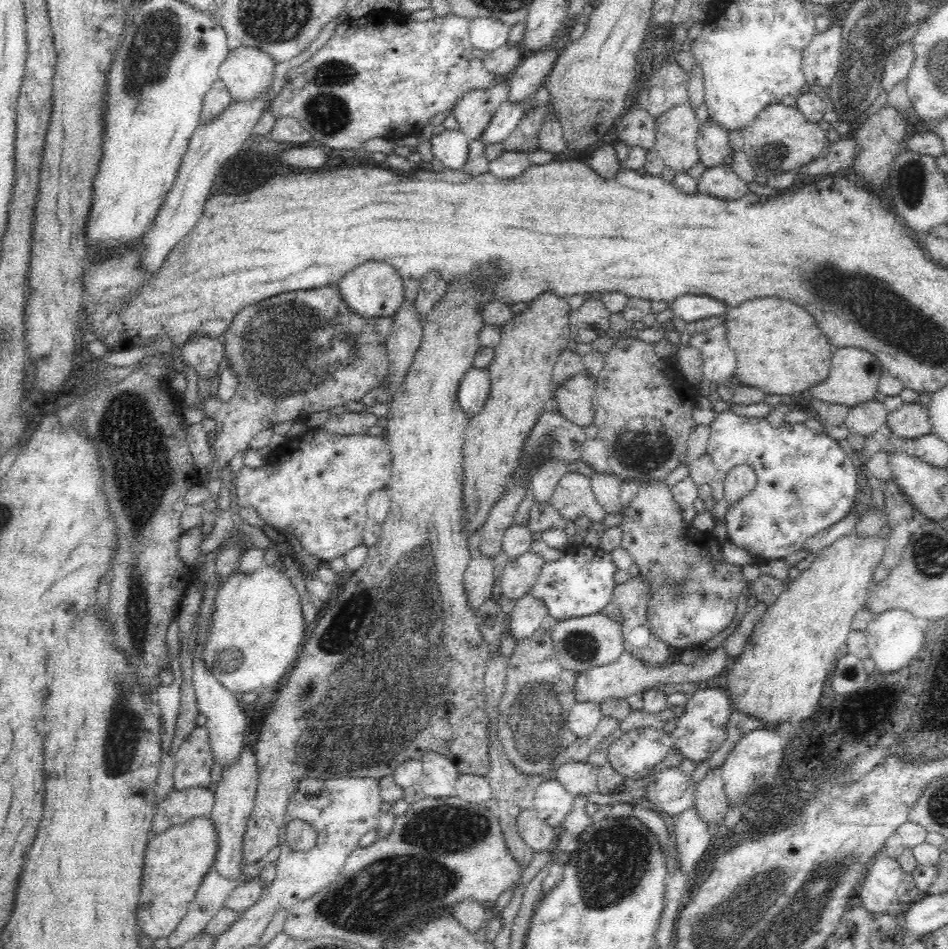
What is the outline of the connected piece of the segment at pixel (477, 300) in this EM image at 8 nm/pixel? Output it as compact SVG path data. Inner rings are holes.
M468 279L452 281L442 300L422 320L422 338L420 346L414 355L410 368L407 370L403 385L393 394L386 419L388 424L384 429L384 438L390 444L392 453L392 476L388 486L384 489L390 498L389 512L382 526L378 541L369 547L368 558L361 568L354 571L349 582L340 583L339 597L325 605L312 636L305 641L303 650L298 655L291 669L276 688L272 710L268 712L260 730L257 742L254 744L254 757L259 770L255 803L249 818L249 823L243 838L243 866L262 860L271 848L277 846L279 836L284 828L286 800L298 788L304 778L372 778L379 780L384 776L392 776L396 766L406 759L420 761L427 752L436 752L448 758L456 765L460 774L474 774L485 776L489 771L489 718L485 707L485 670L490 656L490 646L484 641L480 629L475 626L475 611L467 599L464 576L466 568L472 558L468 546L471 532L462 527L462 510L464 508L463 485L463 446L465 432L469 425L469 418L456 401L456 392L462 377L472 368L472 359L476 350L480 348L478 332L485 322L480 317L479 309L493 300L492 295L482 294L476 285Z

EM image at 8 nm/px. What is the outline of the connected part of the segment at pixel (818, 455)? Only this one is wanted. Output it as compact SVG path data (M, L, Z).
M731 410L716 413L708 425L710 436L707 453L713 458L717 468L715 477L709 482L712 499L718 503L724 498L723 484L729 470L734 466L748 464L756 473L755 487L741 500L728 508L726 521L727 540L740 549L745 549L756 559L775 560L786 558L804 548L812 536L828 529L828 526L843 520L855 506L858 497L858 471L852 458L848 456L833 437L806 427L804 423L794 423L774 427L766 416L745 417Z

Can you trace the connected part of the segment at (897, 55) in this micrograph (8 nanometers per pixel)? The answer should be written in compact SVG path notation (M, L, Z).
M910 41L895 46L895 50L883 62L884 73L882 74L881 81L882 95L890 93L890 90L896 84L905 82L913 66L914 58L914 50Z

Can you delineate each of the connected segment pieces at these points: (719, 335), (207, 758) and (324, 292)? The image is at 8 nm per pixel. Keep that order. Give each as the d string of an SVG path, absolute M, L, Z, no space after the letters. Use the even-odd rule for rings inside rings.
M720 322L703 333L691 336L689 345L700 351L703 377L720 385L730 380L736 370L736 355L727 343L727 328Z
M196 727L176 751L173 787L176 790L208 788L212 765L207 728Z
M330 283L314 290L292 290L290 292L283 292L272 296L271 298L266 298L257 304L244 306L242 310L238 310L238 312L236 312L236 316L232 318L230 326L228 326L228 328L226 328L221 335L222 342L224 343L224 358L227 360L230 371L236 375L236 390L234 396L227 402L227 404L209 401L203 406L205 416L213 418L215 421L222 422L223 426L222 432L216 436L216 441L213 445L214 450L212 451L214 458L216 458L222 468L226 468L226 470L223 471L223 478L220 478L222 482L221 495L217 501L211 505L220 504L221 512L233 506L233 483L231 483L229 479L232 473L229 470L228 464L230 460L234 458L234 454L249 448L250 440L252 440L252 438L254 438L260 430L273 428L275 424L280 424L280 422L303 422L313 412L328 410L329 408L334 408L334 406L344 406L348 402L352 401L360 401L367 392L370 392L370 390L380 386L380 384L384 381L384 376L386 376L388 372L388 355L386 354L387 340L392 330L393 320L393 316L363 317L353 313L352 310L350 310L350 307L345 305L344 300L341 298L340 291L338 291L338 285L336 285L336 283Z

